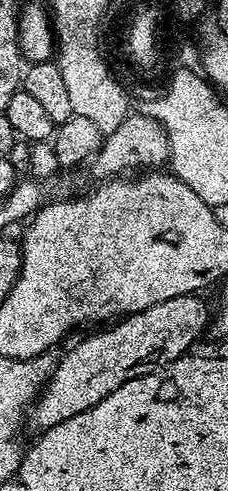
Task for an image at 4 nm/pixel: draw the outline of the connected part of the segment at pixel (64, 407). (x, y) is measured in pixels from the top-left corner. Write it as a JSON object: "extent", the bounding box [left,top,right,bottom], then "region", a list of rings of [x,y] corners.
{"extent":[27,294,210,433],"region":[[[195,294],[158,301],[158,305],[150,305],[150,309],[123,316],[103,329],[93,330],[96,331],[93,335],[74,344],[64,356],[61,354],[57,358],[52,378],[28,408],[27,426],[29,423],[36,433],[49,431],[54,425],[70,417],[78,417],[78,413],[98,405],[98,401],[126,385],[126,381],[154,373],[158,368],[189,354],[195,348],[192,346],[196,338],[206,331],[210,323],[210,307],[208,311],[200,298],[199,294]]]}

